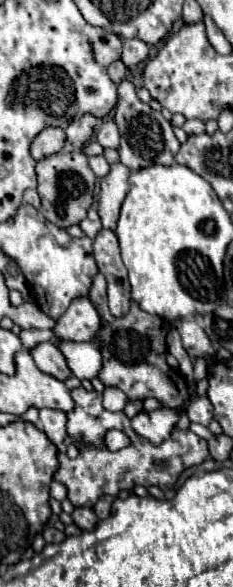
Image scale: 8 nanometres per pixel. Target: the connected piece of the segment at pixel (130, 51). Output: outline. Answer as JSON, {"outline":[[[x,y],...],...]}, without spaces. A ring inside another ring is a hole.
{"outline":[[[125,39],[123,41],[123,55],[121,55],[121,61],[133,69],[135,65],[143,63],[149,55],[149,47],[147,43],[143,43],[141,39]]]}

